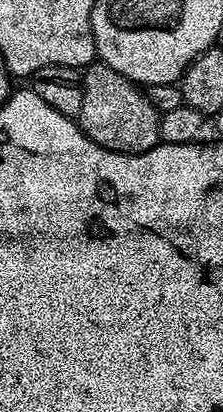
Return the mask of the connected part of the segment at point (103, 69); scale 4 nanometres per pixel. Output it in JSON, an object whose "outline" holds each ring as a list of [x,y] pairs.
{"outline":[[[95,62],[82,73],[83,97],[81,98],[81,114],[77,123],[84,134],[97,146],[110,152],[147,152],[160,143],[159,118],[160,109],[155,109],[155,104],[146,96],[144,89],[136,85],[135,81],[125,78],[108,64]]]}

